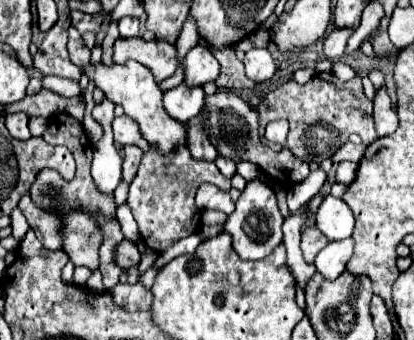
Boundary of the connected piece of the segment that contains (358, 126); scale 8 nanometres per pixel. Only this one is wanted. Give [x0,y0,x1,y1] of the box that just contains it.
[256,72,378,160]

